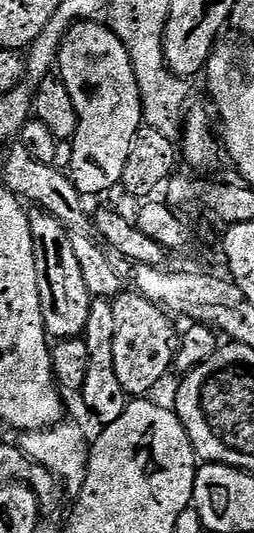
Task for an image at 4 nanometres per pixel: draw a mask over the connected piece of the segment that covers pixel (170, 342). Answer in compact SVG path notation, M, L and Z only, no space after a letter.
M122 293L113 300L115 311L115 369L120 385L130 397L146 397L150 390L175 366L175 356L180 344L180 335L174 332L175 320L152 301L137 293Z

